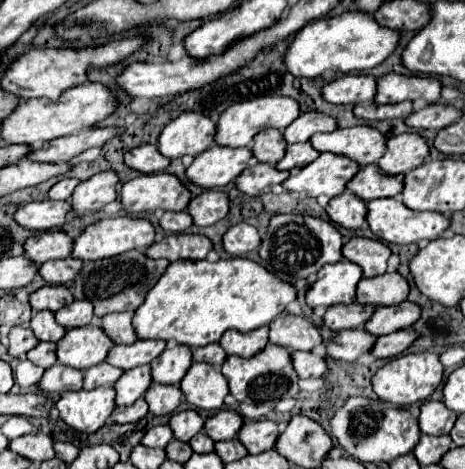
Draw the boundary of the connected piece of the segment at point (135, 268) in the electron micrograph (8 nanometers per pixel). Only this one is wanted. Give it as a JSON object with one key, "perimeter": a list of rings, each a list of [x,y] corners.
{"perimeter":[[[128,251],[120,257],[84,263],[72,285],[74,299],[86,299],[94,305],[94,315],[104,317],[112,311],[134,311],[146,291],[154,285],[154,261],[144,257],[142,251]]]}

